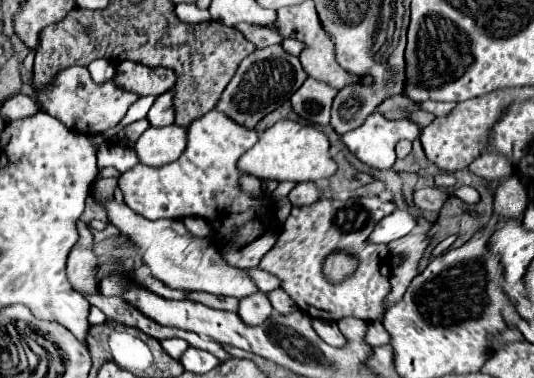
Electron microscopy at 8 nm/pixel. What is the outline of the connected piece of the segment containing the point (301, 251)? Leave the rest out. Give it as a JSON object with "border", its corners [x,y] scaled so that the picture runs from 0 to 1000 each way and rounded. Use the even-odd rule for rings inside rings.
{"border":[[[669,521],[654,532],[597,526],[579,548],[549,548],[534,585],[519,643],[496,669],[485,706],[522,733],[530,770],[552,796],[556,817],[582,833],[586,844],[635,849],[642,839],[669,839],[680,849],[702,849],[717,839],[713,796],[732,770],[732,680],[725,648],[687,643],[687,622],[702,590],[740,553],[736,532],[713,532],[710,521]],[[624,664],[650,664],[669,685],[661,728],[635,749],[620,749],[605,722],[605,696]]]}

